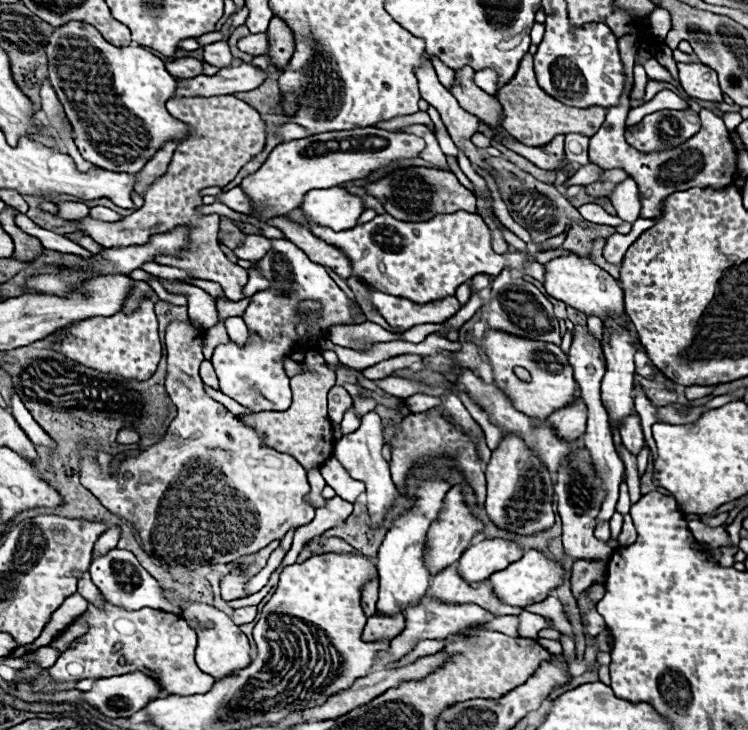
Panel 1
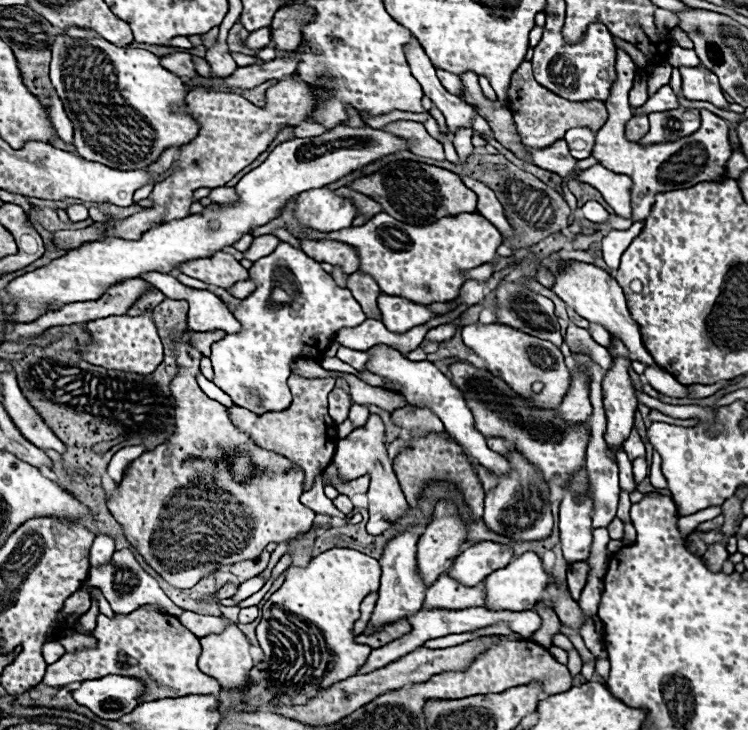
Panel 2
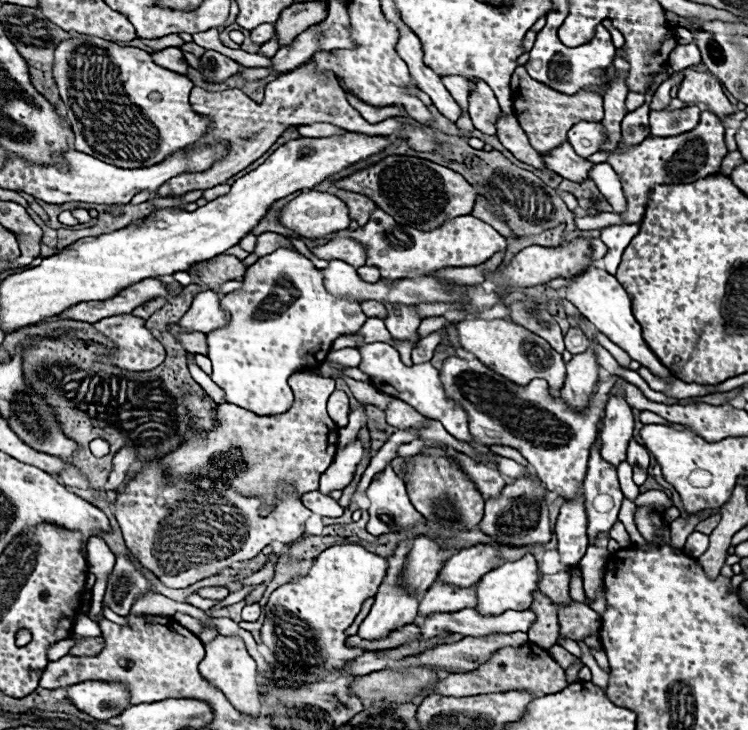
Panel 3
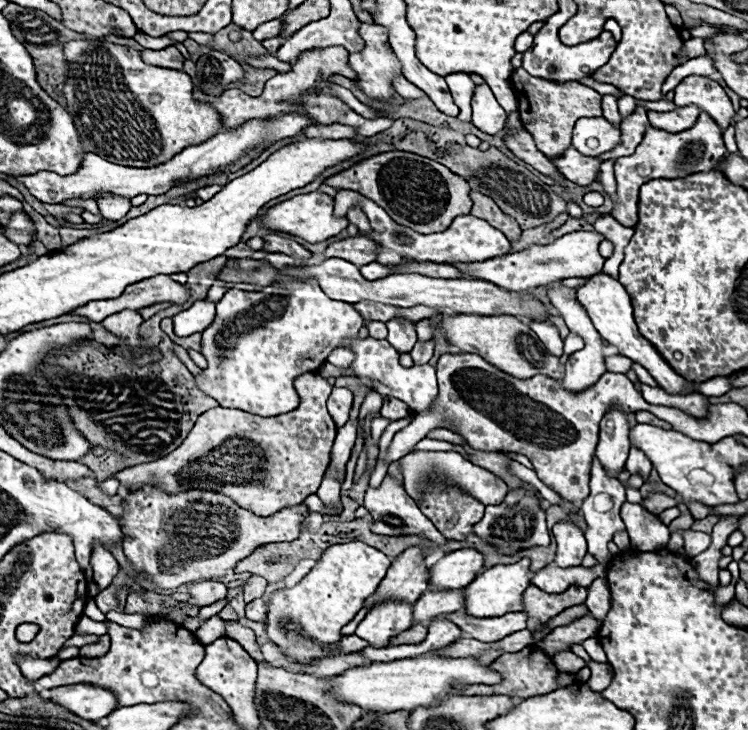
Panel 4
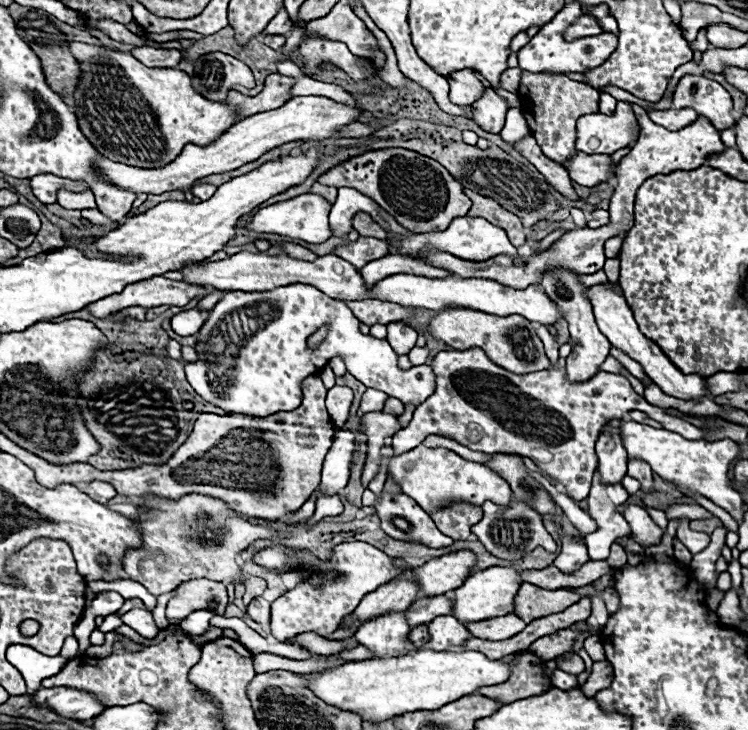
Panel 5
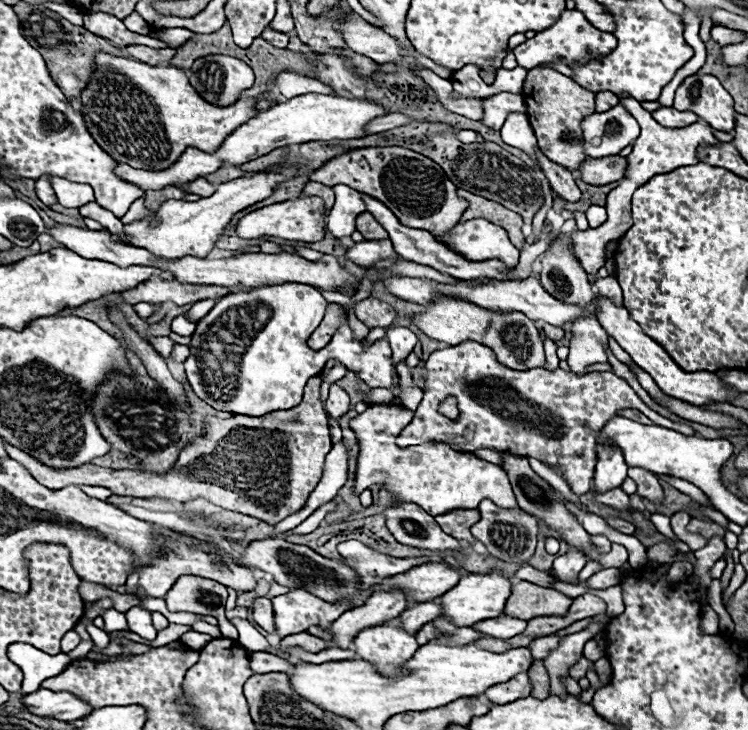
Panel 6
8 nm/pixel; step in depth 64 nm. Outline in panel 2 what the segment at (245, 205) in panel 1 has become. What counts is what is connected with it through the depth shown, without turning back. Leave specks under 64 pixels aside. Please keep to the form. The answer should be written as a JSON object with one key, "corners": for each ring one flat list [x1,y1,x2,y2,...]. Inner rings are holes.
{"corners":[[220,186,220,188,212,188,212,192,208,194,208,198,212,202,232,202,232,200,236,200,236,192,234,192,234,188]]}

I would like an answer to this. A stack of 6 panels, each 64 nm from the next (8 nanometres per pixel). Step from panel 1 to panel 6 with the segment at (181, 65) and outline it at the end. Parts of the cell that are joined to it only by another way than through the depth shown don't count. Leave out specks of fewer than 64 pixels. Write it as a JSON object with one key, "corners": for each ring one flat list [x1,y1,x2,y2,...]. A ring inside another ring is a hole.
{"corners":[[126,46,126,52,146,64,168,64,168,60,174,56,174,48,148,48,148,46]]}

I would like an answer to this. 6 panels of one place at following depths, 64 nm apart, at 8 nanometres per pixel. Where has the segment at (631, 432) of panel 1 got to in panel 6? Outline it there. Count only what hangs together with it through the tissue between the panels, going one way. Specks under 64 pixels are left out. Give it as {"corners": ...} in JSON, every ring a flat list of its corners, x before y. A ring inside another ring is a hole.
{"corners":[[628,468,628,476,636,482,636,486,638,486,636,494,638,496,648,498,656,506,664,502,664,490,652,472,648,472,644,468]]}

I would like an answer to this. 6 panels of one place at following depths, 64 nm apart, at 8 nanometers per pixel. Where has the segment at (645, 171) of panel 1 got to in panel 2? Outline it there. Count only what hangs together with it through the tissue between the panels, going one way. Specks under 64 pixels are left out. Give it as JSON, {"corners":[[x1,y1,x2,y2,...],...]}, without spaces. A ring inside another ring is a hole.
{"corners":[[618,50,616,56,616,82,612,84,610,98,606,100,608,108,608,120,606,124,596,132,596,158,610,170,622,172,630,176,632,180,632,222,644,220,650,212,652,196,656,192,668,192,668,188,690,188,692,184,698,184,700,180,724,180,726,178,726,160,732,154,732,148,728,144,728,124,720,116,700,110,700,128,684,138,678,138,674,142,662,142,662,144,632,144,624,138,624,124,630,118,630,106,628,106,628,92,632,88,634,78,634,62,624,52]]}

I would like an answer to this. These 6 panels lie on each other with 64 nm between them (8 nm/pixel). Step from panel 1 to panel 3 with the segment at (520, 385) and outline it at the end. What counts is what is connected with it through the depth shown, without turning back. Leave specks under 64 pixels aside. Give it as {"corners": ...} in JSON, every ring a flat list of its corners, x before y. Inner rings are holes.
{"corners":[[472,318,472,320,456,322,456,334,458,334,458,342,464,350,472,352,484,364,494,368,494,372,508,376,508,380,512,380,516,384,528,384,528,380,534,380,536,376,540,376,540,378,548,380,552,392,560,392,564,378,566,378,566,368,564,368,562,356,558,352,554,352,548,346,548,342,544,342,534,332,528,332,524,326,520,326,512,320,506,320,506,318,496,318,496,320]]}

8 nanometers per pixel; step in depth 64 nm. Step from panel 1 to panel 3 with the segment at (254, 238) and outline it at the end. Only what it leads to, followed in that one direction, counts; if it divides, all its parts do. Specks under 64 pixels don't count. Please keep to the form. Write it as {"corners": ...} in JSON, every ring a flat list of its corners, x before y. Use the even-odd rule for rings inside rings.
{"corners":[[264,232,264,234,258,236,258,244,256,244,254,254,266,256,268,252,276,252,278,248,292,248,292,250,296,250,288,238,280,236,276,232]]}

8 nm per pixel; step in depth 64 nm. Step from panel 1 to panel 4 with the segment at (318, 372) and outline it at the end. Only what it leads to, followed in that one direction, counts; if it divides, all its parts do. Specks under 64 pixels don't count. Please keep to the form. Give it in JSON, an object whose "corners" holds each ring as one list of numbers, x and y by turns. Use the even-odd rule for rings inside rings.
{"corners":[[316,372,296,380,300,406,292,412,262,418,234,408,212,408,204,412,186,440,168,456,124,468,112,478,126,490,156,486,168,494,192,488,220,492,232,498,240,508,268,518,288,506,302,504,314,494,328,468,336,424,326,410,326,398,332,386]]}

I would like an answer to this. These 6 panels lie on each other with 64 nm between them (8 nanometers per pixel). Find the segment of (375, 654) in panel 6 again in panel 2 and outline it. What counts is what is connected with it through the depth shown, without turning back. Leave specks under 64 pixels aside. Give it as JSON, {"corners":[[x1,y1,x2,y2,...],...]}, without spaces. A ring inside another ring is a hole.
{"corners":[[412,526,408,532,398,534,388,542,388,548,384,550,384,558,380,558,382,564,382,580,380,580,380,590,378,590,378,602,374,606,372,618,368,620,364,634,374,634,376,628,406,620,410,614,416,614,422,608,424,600,424,584,416,572,416,540,424,532,424,526]]}

